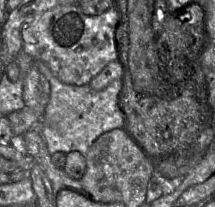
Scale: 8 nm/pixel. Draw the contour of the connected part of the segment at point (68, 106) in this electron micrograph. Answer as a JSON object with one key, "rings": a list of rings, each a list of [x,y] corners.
{"rings":[[[42,61],[34,65],[46,78],[50,87],[50,97],[44,114],[38,124],[50,154],[78,151],[86,154],[91,144],[103,133],[113,129],[125,131],[127,121],[119,105],[119,93],[122,89],[122,79],[112,81],[105,89],[93,90],[89,84],[72,85],[62,82]]]}

